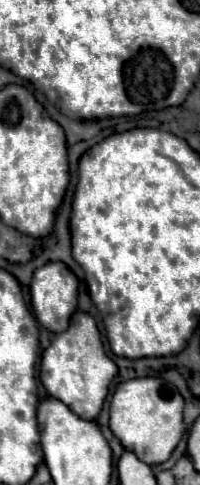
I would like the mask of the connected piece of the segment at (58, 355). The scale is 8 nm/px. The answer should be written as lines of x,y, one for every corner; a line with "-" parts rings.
75,311
71,315
69,329
59,333
51,341
51,347
43,353
39,367
39,377
47,393
63,401
73,413
87,421
95,421
95,417
99,415
115,373
117,365
107,357
103,349
101,333
97,329
95,319
83,311

